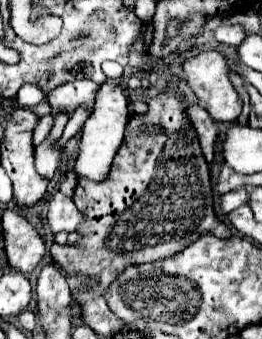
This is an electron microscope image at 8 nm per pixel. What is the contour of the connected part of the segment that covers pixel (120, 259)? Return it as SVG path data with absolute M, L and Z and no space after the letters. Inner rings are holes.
M165 88L163 92L165 96L149 100L149 112L143 122L139 122L139 116L129 120L125 144L119 148L107 180L91 182L79 178L73 200L85 214L85 220L77 228L81 240L77 240L73 248L53 246L51 258L69 272L97 278L99 286L83 286L71 276L71 290L105 294L107 286L125 266L169 258L193 244L201 234L231 238L231 230L213 210L211 172L201 152L197 132L187 120L187 104L175 88Z

